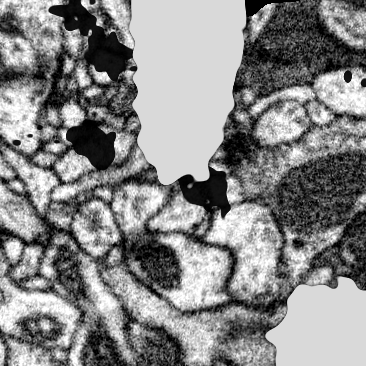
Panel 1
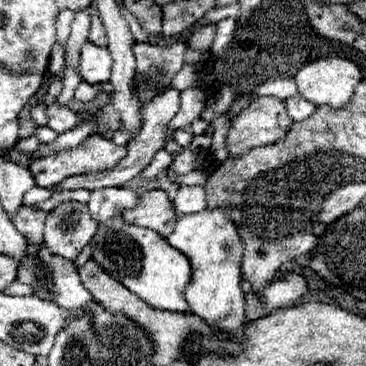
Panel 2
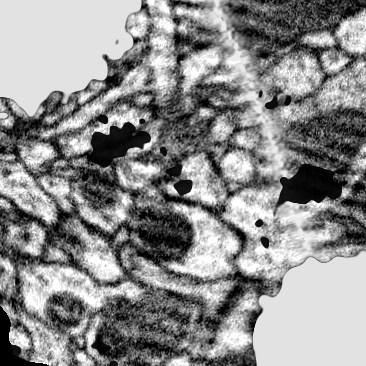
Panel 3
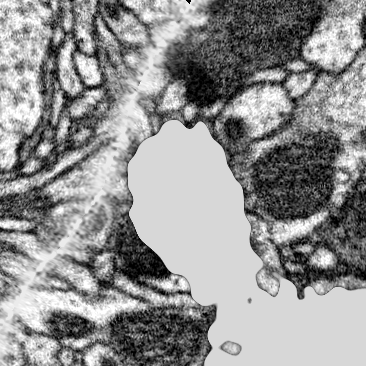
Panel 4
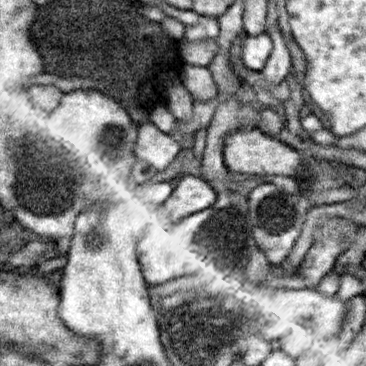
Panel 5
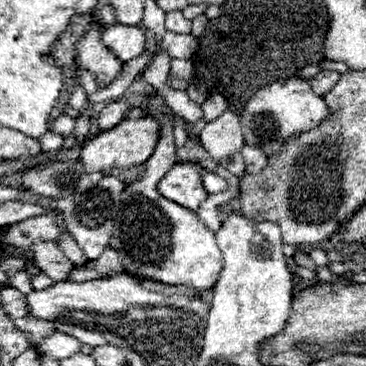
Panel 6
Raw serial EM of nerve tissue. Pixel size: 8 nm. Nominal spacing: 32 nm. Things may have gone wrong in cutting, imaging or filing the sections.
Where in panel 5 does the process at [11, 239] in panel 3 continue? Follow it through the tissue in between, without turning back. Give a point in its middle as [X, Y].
[327, 287]

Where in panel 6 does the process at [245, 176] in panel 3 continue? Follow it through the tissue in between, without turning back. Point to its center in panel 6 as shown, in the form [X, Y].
[215, 185]

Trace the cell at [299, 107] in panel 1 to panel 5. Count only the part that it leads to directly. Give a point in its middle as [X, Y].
[88, 120]

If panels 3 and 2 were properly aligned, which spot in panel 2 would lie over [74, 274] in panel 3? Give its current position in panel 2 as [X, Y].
[41, 303]

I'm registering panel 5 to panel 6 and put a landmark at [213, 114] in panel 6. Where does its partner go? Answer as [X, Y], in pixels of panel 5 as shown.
[164, 126]

